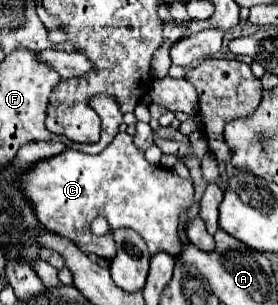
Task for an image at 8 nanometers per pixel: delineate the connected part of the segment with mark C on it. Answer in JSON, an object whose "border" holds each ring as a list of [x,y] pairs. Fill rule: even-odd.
{"border":[[[123,131],[115,135],[103,153],[85,155],[81,151],[65,149],[65,153],[41,161],[41,165],[33,165],[33,169],[17,181],[17,187],[47,229],[71,239],[83,253],[95,253],[105,259],[115,257],[113,231],[119,227],[139,231],[151,255],[161,249],[169,255],[177,255],[181,251],[181,241],[177,239],[179,215],[193,205],[191,181],[185,181],[159,165],[151,165],[143,157],[143,151],[137,149],[133,139]],[[99,215],[105,215],[111,229],[103,237],[91,233],[91,221]]]}

